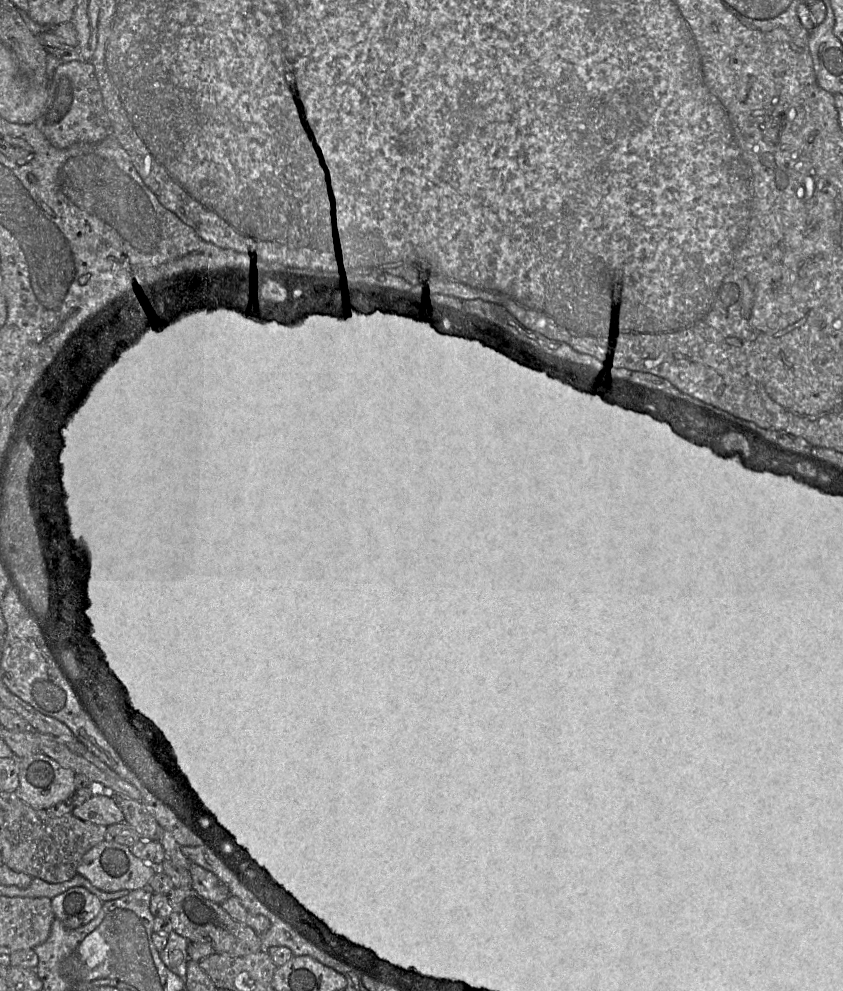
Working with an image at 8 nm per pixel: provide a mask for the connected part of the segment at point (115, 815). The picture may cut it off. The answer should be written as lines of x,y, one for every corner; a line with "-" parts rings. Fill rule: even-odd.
109,792
94,794
81,805
73,808
71,815
106,827
124,821
124,815
116,799

